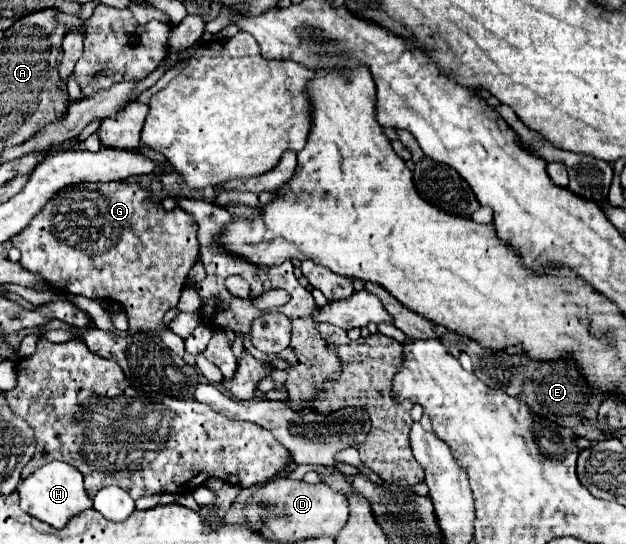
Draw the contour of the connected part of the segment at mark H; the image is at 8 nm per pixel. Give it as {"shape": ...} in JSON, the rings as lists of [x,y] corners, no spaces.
{"shape":[[[59,460],[47,462],[39,470],[35,470],[31,476],[21,480],[17,486],[17,492],[21,498],[23,512],[27,512],[55,528],[63,528],[71,516],[75,516],[81,510],[91,508],[91,498],[87,496],[87,492],[83,488],[81,472],[65,462],[59,462]]]}

